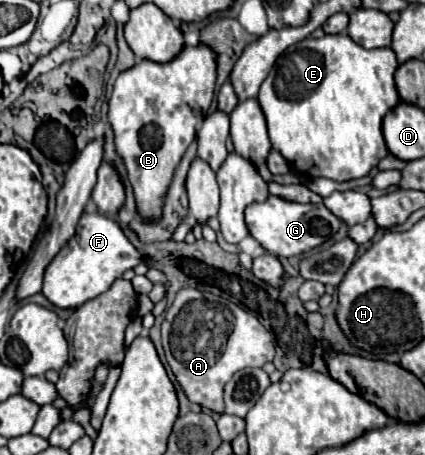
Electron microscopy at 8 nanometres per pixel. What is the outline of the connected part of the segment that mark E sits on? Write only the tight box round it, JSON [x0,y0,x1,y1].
[257,32,399,182]

